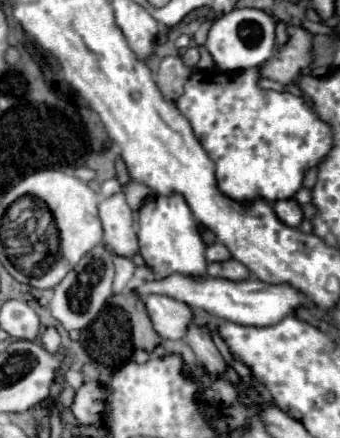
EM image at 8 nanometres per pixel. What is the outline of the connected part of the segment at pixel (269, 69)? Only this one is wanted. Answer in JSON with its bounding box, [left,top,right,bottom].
[259,25,313,85]

